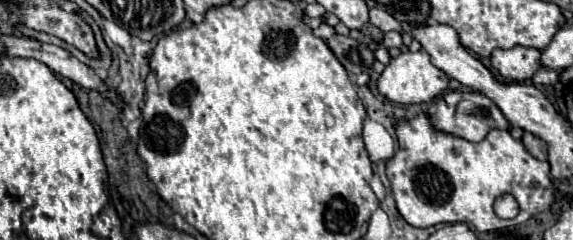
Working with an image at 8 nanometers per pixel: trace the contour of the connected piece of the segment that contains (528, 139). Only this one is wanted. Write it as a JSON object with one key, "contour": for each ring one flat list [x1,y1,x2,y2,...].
{"contour":[[524,133,524,135,522,135,522,143,524,143,524,147,528,149,528,153,530,153,532,157,542,159,542,161,548,157,548,151,546,151,544,141,538,139,538,137,534,137,532,133]]}

